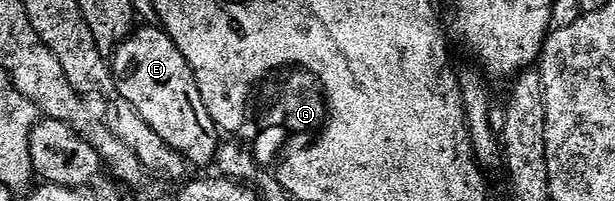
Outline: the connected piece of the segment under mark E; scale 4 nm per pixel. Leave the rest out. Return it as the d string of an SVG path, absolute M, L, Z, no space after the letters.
M154 25L136 28L114 50L111 68L117 90L139 111L151 131L182 153L190 166L210 164L217 155L218 127L203 103L193 68L183 59L183 51L175 47L164 28Z

